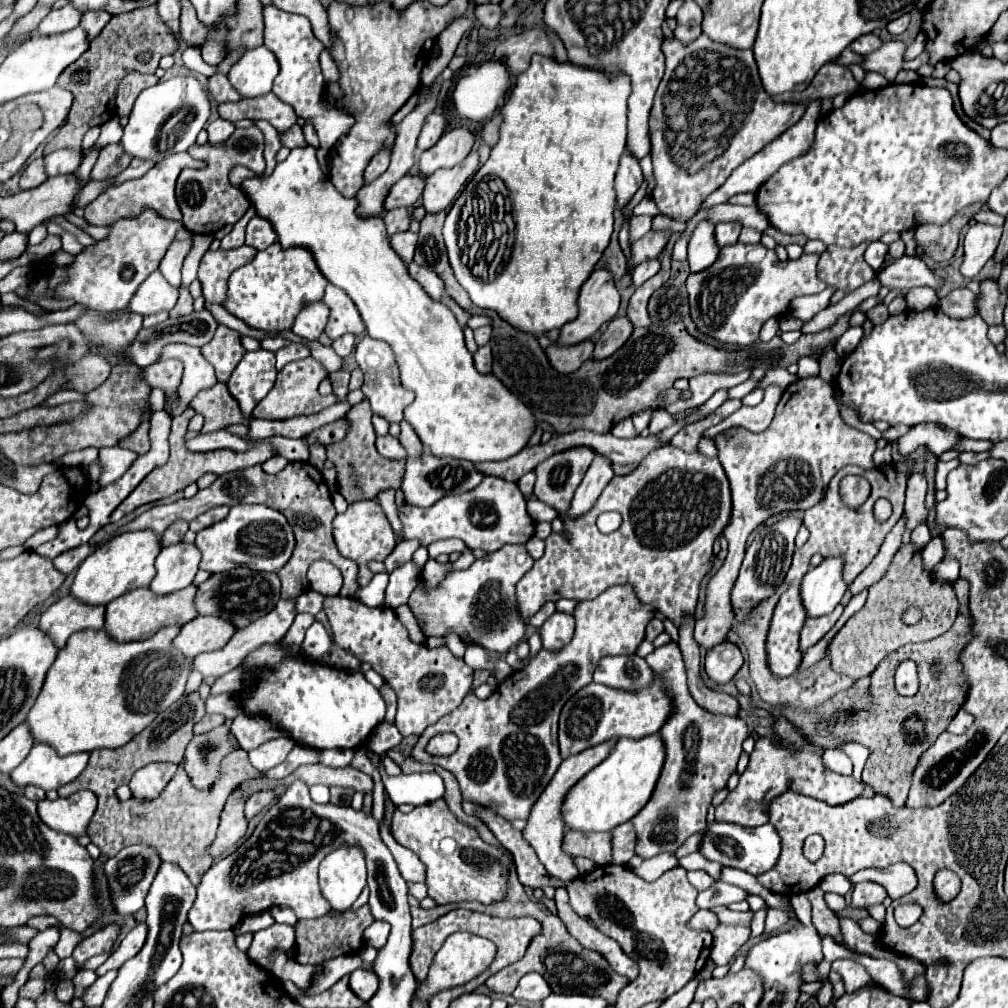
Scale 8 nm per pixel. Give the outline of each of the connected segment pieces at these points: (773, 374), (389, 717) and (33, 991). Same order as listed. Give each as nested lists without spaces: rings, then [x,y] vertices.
[[[774,369],[774,371],[766,371],[766,377],[762,379],[760,387],[768,387],[768,385],[772,385],[772,383],[776,383],[776,385],[780,385],[780,387],[786,387],[786,385],[790,385],[794,379],[798,379],[798,377],[796,377],[796,375],[790,375],[786,369]]]
[[[386,683],[380,687],[380,693],[384,695],[384,701],[388,705],[388,713],[386,713],[386,721],[394,721],[394,715],[396,715],[396,693],[394,689]]]
[[[30,979],[26,985],[19,990],[19,996],[36,1000],[45,991],[43,979]]]

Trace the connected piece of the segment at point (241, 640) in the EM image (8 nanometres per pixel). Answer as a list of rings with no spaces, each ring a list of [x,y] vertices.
[[[280,599],[278,605],[264,615],[262,619],[256,619],[254,623],[250,623],[250,627],[238,629],[236,635],[230,639],[230,643],[218,651],[210,651],[210,653],[202,653],[198,657],[194,657],[194,669],[202,673],[202,677],[222,677],[224,673],[232,671],[234,667],[238,667],[252,651],[256,651],[258,647],[266,645],[266,643],[278,643],[282,641],[282,637],[288,633],[292,621],[296,617],[296,599]]]

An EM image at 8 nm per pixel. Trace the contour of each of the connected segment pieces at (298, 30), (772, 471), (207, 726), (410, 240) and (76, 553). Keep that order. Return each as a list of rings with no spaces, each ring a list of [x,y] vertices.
[[[270,5],[264,7],[264,23],[266,23],[264,45],[278,57],[280,63],[280,73],[274,79],[272,93],[280,97],[284,103],[292,105],[300,119],[306,119],[314,125],[320,142],[318,151],[330,151],[332,145],[349,132],[356,119],[348,111],[324,105],[326,83],[318,63],[318,55],[324,49],[318,43],[318,39],[314,39],[314,33],[310,31],[310,21],[302,19],[302,15],[286,15],[284,11],[278,11],[274,5]]]
[[[820,377],[798,379],[786,387],[774,421],[764,433],[732,427],[724,433],[718,433],[714,437],[714,445],[718,449],[718,461],[730,481],[732,515],[724,529],[728,557],[722,569],[710,581],[710,613],[706,613],[704,619],[696,620],[694,627],[695,640],[706,649],[724,641],[728,629],[732,627],[730,587],[738,577],[750,533],[778,513],[806,511],[814,507],[824,497],[830,479],[844,465],[874,467],[872,455],[876,451],[876,441],[870,435],[842,421],[832,383]]]
[[[204,715],[204,719],[198,723],[198,727],[194,727],[194,733],[206,733],[218,725],[222,725],[226,719],[222,715]]]
[[[412,231],[398,233],[398,235],[392,237],[392,247],[404,259],[404,263],[410,263],[412,261],[412,255],[414,255],[414,249],[416,249],[417,243],[418,235],[412,233]]]
[[[82,545],[82,547],[76,547],[74,551],[66,551],[66,553],[58,555],[58,559],[54,559],[52,563],[54,563],[54,567],[56,567],[60,573],[68,575],[68,573],[74,571],[90,553],[92,553],[92,545]]]

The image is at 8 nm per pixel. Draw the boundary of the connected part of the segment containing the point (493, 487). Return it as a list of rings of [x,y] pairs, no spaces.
[[[484,477],[478,487],[462,495],[448,495],[434,503],[434,507],[406,507],[400,509],[400,521],[406,539],[418,539],[426,547],[438,539],[462,539],[470,549],[482,549],[486,553],[498,551],[504,545],[526,545],[534,535],[534,521],[526,511],[526,501],[516,483]]]

